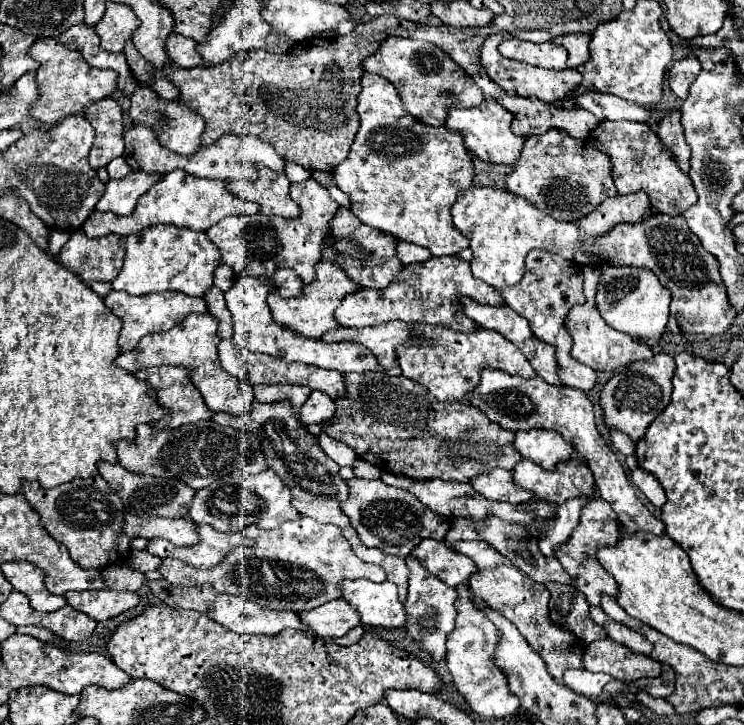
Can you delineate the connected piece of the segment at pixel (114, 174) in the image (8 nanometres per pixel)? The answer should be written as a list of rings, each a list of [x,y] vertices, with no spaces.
[[[120,157],[120,159],[114,159],[112,163],[108,163],[108,165],[106,165],[106,171],[108,171],[110,179],[122,179],[122,177],[126,177],[132,169],[130,169],[130,165],[124,161],[124,157]]]

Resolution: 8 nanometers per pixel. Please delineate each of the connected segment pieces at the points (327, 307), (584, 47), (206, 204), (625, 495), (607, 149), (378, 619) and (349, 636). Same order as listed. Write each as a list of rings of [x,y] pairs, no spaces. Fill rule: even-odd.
[[[322,259],[320,261],[320,267],[318,267],[318,275],[312,283],[308,283],[304,287],[304,293],[300,297],[290,297],[290,299],[282,299],[280,295],[276,293],[270,293],[270,299],[268,299],[268,305],[270,305],[270,311],[272,311],[272,317],[274,321],[278,321],[280,325],[286,325],[290,329],[296,329],[298,333],[302,333],[304,337],[310,337],[310,339],[320,339],[326,331],[330,329],[338,329],[342,327],[336,317],[334,317],[334,311],[336,307],[342,303],[342,299],[350,293],[358,293],[362,287],[352,281],[346,271],[342,267],[338,267],[334,261],[326,261]]]
[[[568,33],[552,39],[556,45],[566,47],[568,51],[568,67],[578,67],[584,65],[590,59],[588,53],[588,43],[590,43],[590,33]]]
[[[182,169],[166,173],[160,177],[158,183],[152,185],[140,199],[136,209],[126,215],[118,217],[114,213],[98,213],[94,211],[86,223],[82,225],[88,237],[102,237],[102,235],[134,235],[142,229],[154,227],[158,223],[170,223],[176,227],[188,227],[194,231],[208,231],[212,225],[222,221],[228,215],[254,215],[260,211],[260,205],[250,203],[226,189],[226,181],[222,179],[208,179],[208,177],[194,177]]]
[[[486,369],[486,373],[482,373],[480,385],[474,389],[474,393],[468,393],[466,399],[470,405],[482,409],[490,417],[490,421],[502,425],[504,429],[510,431],[552,429],[562,433],[570,443],[574,443],[574,449],[582,453],[582,457],[588,461],[600,497],[612,505],[626,535],[628,537],[634,537],[638,533],[650,533],[656,537],[664,535],[664,523],[656,519],[654,513],[650,513],[646,505],[636,497],[636,491],[628,483],[624,467],[618,461],[618,455],[604,443],[602,435],[598,433],[594,423],[592,403],[586,397],[586,393],[578,389],[570,389],[566,385],[546,385],[546,381],[542,381],[540,377],[522,379],[502,371]]]
[[[602,121],[588,135],[592,145],[598,145],[614,163],[614,183],[618,193],[634,193],[646,191],[650,193],[650,201],[658,213],[668,213],[672,217],[682,215],[688,207],[698,201],[694,185],[686,173],[678,167],[672,151],[662,145],[658,135],[646,127],[644,123],[634,121]]]
[[[366,579],[342,581],[344,599],[348,599],[360,613],[366,627],[402,627],[406,623],[404,605],[390,581],[372,583]]]
[[[359,625],[351,629],[344,637],[334,639],[334,642],[340,646],[348,646],[357,643],[364,633],[364,628]]]

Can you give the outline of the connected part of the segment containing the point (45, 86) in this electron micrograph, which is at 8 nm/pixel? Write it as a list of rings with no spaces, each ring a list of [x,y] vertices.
[[[38,39],[30,55],[40,61],[40,69],[36,71],[36,81],[40,89],[38,101],[34,101],[34,109],[30,111],[30,117],[46,123],[56,125],[58,121],[80,113],[86,105],[100,101],[104,97],[110,97],[118,89],[118,73],[110,69],[98,69],[84,61],[82,53],[72,51],[64,47],[60,41],[54,39]]]

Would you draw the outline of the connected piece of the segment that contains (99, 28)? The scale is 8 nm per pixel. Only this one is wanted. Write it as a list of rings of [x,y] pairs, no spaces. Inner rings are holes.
[[[106,3],[106,13],[96,25],[96,33],[102,39],[102,49],[108,53],[122,53],[126,41],[132,39],[140,19],[128,5]]]

